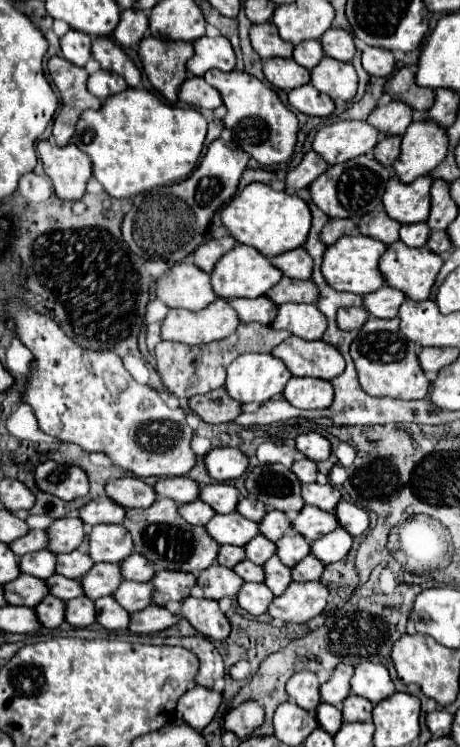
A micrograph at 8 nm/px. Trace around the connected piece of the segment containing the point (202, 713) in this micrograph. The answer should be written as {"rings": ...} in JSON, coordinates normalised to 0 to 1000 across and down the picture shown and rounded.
{"rings":[[[426,917],[391,933],[383,957],[400,963],[409,971],[417,971],[422,976],[439,979],[465,963],[465,954],[483,944],[483,936],[487,930],[478,925]]]}

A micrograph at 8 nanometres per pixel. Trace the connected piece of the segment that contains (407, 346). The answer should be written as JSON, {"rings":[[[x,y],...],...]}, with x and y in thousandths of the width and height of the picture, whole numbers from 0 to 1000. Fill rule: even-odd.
{"rings":[[[804,424],[778,443],[761,462],[761,475],[774,486],[778,510],[787,521],[809,531],[852,531],[852,534],[922,534],[935,523],[935,510],[926,507],[909,478],[904,462],[874,451],[870,430]]]}

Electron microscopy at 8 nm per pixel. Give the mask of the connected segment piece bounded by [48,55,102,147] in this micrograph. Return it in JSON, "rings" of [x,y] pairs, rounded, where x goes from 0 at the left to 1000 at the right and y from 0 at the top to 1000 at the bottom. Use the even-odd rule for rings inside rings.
{"rings":[[[109,76],[104,82],[104,95],[113,108],[122,111],[130,127],[135,127],[135,146],[126,157],[117,159],[113,170],[113,183],[122,194],[139,197],[148,194],[152,183],[165,175],[165,165],[178,154],[183,146],[217,146],[217,133],[191,124],[187,119],[187,106],[191,98],[178,90],[157,87],[139,76]]]}

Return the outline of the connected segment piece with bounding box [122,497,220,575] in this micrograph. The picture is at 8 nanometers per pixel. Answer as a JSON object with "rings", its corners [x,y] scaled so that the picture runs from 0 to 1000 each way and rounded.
{"rings":[[[365,665],[339,668],[335,676],[326,676],[326,681],[283,681],[265,703],[287,716],[291,738],[335,751],[339,762],[378,762],[430,770],[430,764],[452,762],[474,748],[478,730],[452,716],[448,705],[413,703],[387,687],[387,676]]]}

